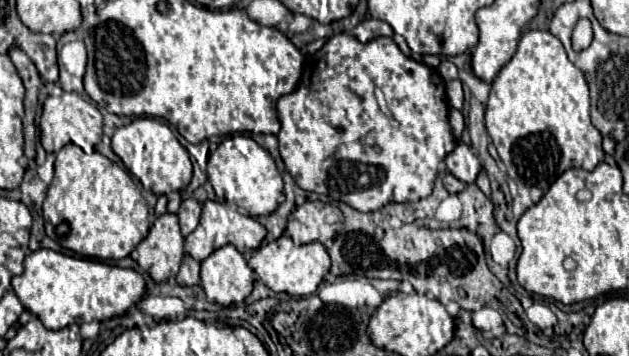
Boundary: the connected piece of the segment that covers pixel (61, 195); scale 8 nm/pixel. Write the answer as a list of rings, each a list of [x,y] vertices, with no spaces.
[[[75,144],[57,152],[55,178],[43,202],[43,220],[47,236],[61,248],[99,260],[129,256],[149,234],[147,202],[131,174],[103,154],[85,154]]]

